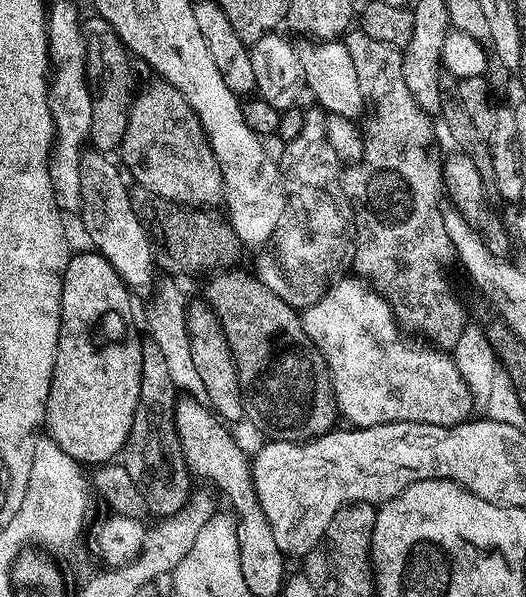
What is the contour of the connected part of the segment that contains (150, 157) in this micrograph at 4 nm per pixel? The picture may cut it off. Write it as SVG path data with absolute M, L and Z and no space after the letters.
M153 80L135 93L130 103L128 128L120 147L121 165L139 186L170 202L202 204L219 189L222 173L192 108L172 88L172 84Z

